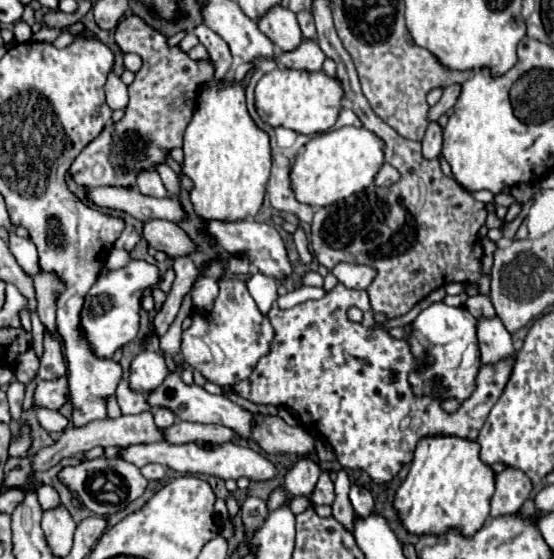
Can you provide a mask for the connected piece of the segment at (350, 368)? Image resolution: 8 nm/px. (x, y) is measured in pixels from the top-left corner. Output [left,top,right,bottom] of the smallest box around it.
[231,284,515,484]

